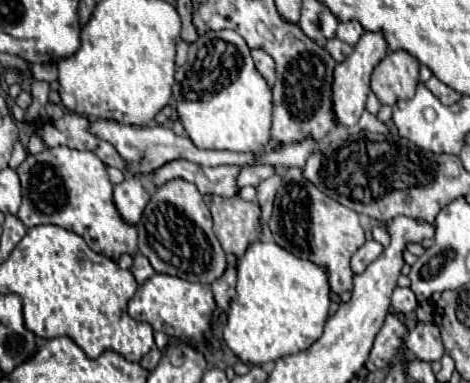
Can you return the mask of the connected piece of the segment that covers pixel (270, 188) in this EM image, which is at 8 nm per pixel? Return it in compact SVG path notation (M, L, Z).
M272 175L270 179L262 181L262 183L256 187L256 191L258 191L258 205L260 205L260 209L262 209L262 215L260 215L260 219L262 219L262 229L268 227L268 219L270 219L270 213L272 213L272 201L274 201L274 195L276 195L276 189L278 189L280 181L282 181L280 175Z

